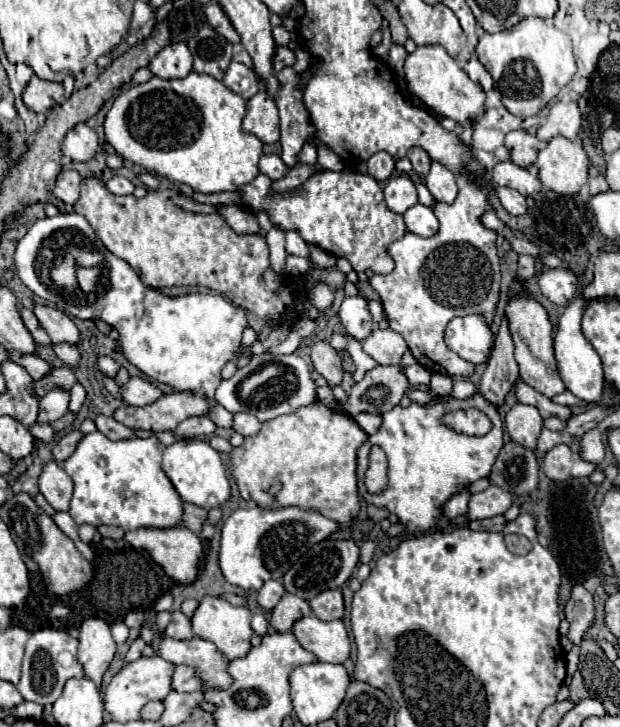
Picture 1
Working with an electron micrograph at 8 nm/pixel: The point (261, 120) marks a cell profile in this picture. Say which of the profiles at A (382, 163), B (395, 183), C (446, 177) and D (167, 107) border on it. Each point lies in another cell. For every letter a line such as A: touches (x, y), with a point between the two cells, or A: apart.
A: apart
B: apart
C: apart
D: touches (246, 131)

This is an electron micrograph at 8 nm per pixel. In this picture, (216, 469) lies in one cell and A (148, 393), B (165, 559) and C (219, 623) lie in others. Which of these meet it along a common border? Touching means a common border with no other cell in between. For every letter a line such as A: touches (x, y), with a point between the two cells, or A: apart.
A: apart
B: apart
C: apart

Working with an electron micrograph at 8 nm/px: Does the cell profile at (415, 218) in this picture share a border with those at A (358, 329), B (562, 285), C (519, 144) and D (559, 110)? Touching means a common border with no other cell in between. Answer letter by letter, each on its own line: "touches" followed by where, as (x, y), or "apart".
A: apart
B: apart
C: apart
D: apart

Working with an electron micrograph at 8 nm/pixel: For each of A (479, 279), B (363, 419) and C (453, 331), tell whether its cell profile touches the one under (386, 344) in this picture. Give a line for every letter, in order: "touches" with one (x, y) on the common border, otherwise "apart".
A: touches (401, 335)
B: apart
C: apart

